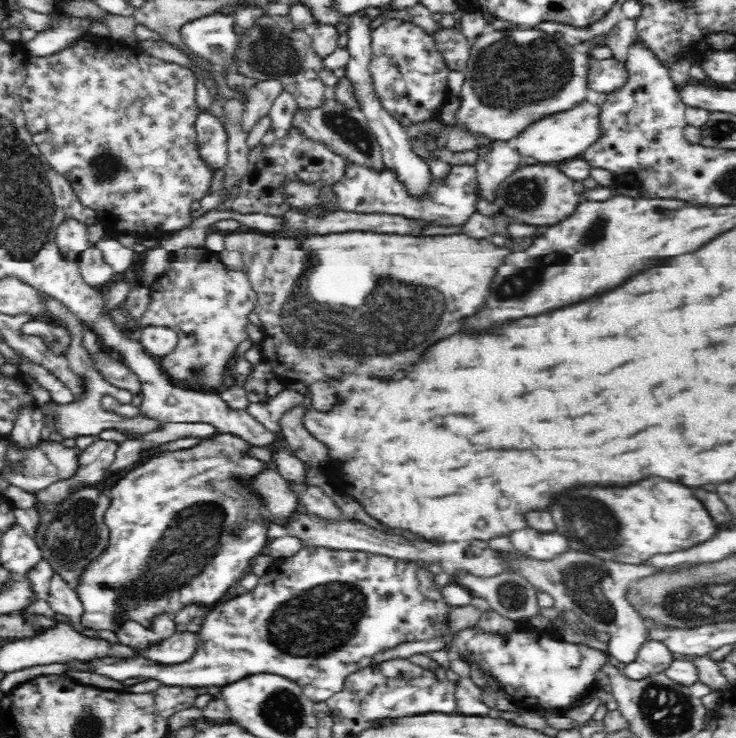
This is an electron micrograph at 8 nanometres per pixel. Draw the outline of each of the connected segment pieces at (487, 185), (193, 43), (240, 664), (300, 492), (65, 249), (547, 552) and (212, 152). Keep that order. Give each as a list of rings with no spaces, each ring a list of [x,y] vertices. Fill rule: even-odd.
[[[492,140],[490,146],[476,147],[475,151],[478,156],[475,165],[477,189],[480,196],[492,203],[497,187],[526,159],[516,150],[512,140]]]
[[[250,5],[238,9],[231,15],[214,12],[211,15],[204,15],[182,24],[178,33],[180,33],[180,36],[182,37],[184,46],[186,46],[190,52],[193,52],[214,64],[219,64],[222,70],[225,68],[228,69],[226,77],[227,86],[230,89],[234,88],[234,86],[237,86],[237,88],[248,88],[248,86],[255,84],[257,80],[242,77],[240,76],[240,73],[236,72],[236,65],[233,64],[233,52],[236,49],[237,38],[243,33],[244,29],[248,28],[248,26],[252,26],[254,18],[261,15],[262,11],[262,8],[256,8],[256,6]]]
[[[304,547],[293,556],[274,560],[269,566],[266,574],[261,576],[255,582],[252,590],[247,594],[242,594],[225,601],[220,605],[210,607],[208,613],[201,620],[200,646],[196,648],[196,653],[188,662],[181,664],[168,665],[167,663],[158,663],[142,656],[136,655],[128,658],[116,658],[104,656],[103,658],[82,660],[86,666],[90,666],[92,673],[101,674],[108,678],[114,678],[115,681],[125,681],[127,679],[140,677],[143,680],[157,680],[166,686],[182,687],[214,687],[216,690],[226,686],[230,682],[236,682],[238,679],[245,678],[246,675],[259,674],[262,671],[268,674],[278,674],[283,678],[294,681],[302,690],[307,698],[313,702],[323,702],[342,690],[342,686],[348,674],[361,670],[360,666],[369,666],[374,663],[374,656],[390,650],[394,646],[406,642],[428,642],[434,638],[444,638],[442,634],[446,632],[448,626],[448,612],[452,610],[451,604],[448,604],[443,597],[442,587],[438,582],[434,582],[434,573],[430,572],[426,565],[419,566],[416,561],[405,561],[397,558],[390,558],[383,554],[372,554],[360,550],[334,550],[322,547]]]
[[[286,480],[286,483],[288,483],[288,487],[290,487],[294,496],[298,497],[299,504],[302,504],[309,513],[332,520],[343,517],[340,507],[334,503],[332,497],[323,493],[318,486],[308,485],[306,481],[293,482],[293,480]]]
[[[74,218],[65,219],[55,231],[55,241],[64,257],[80,261],[81,253],[91,244],[88,241],[88,226]]]
[[[532,528],[516,530],[516,534],[510,534],[510,540],[520,552],[536,560],[552,560],[559,554],[571,550],[564,536],[554,532],[546,534]]]
[[[199,109],[195,120],[195,131],[204,163],[208,163],[208,167],[212,167],[212,170],[217,173],[226,165],[228,157],[227,140],[229,134],[225,129],[223,118],[214,116],[210,109]]]

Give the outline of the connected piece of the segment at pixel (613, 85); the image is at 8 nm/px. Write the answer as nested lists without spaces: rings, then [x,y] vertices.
[[[610,57],[602,60],[592,59],[587,79],[594,96],[599,93],[609,94],[618,90],[626,84],[628,77],[629,72],[625,61]]]

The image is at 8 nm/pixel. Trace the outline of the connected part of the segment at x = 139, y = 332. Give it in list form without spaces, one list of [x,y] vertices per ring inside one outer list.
[[[150,324],[134,327],[133,331],[143,349],[157,359],[174,350],[179,339],[176,332],[167,326]]]

